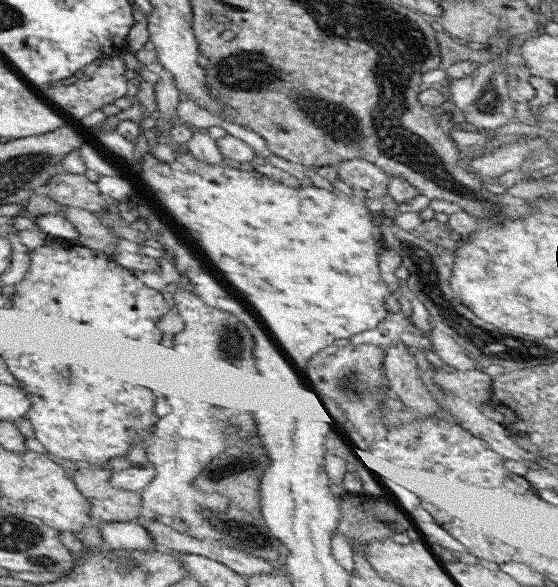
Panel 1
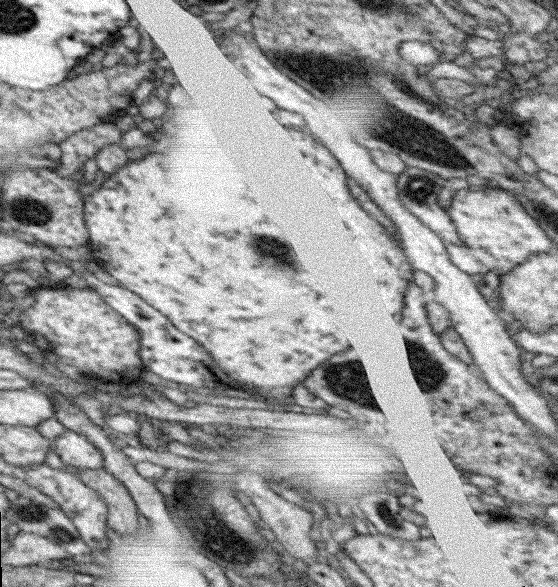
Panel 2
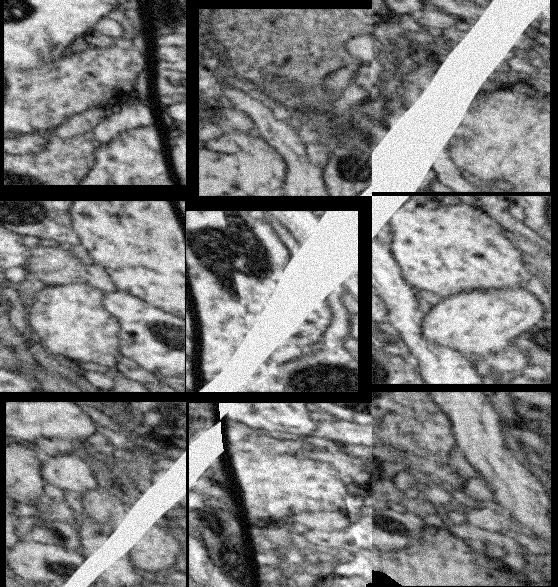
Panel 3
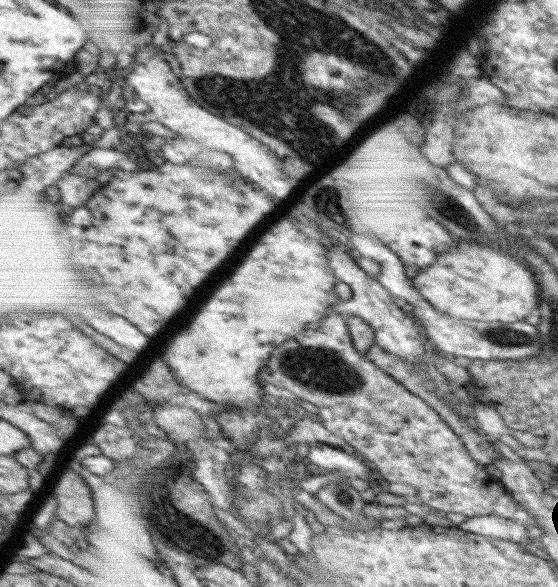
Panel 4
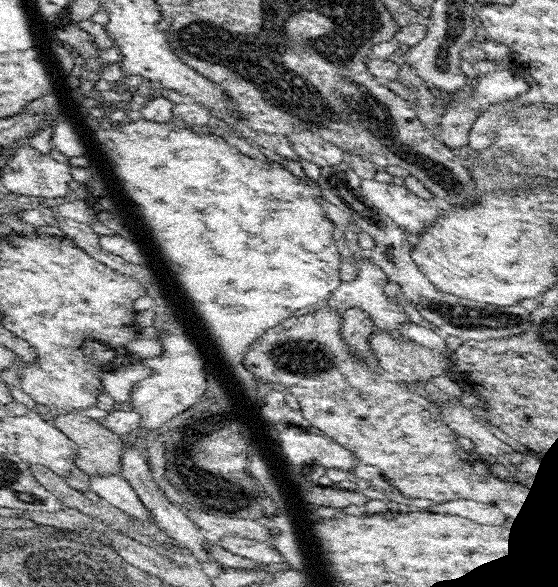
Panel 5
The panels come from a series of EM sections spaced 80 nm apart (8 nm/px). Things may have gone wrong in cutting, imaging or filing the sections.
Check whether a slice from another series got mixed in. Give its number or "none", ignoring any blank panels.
none

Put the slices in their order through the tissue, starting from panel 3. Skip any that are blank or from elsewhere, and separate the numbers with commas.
3, 2, 4, 5, 1

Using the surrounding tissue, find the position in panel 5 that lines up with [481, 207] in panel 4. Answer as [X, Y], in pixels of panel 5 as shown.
[483, 189]

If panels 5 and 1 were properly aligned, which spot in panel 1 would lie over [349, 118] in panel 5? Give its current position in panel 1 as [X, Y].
[393, 149]

